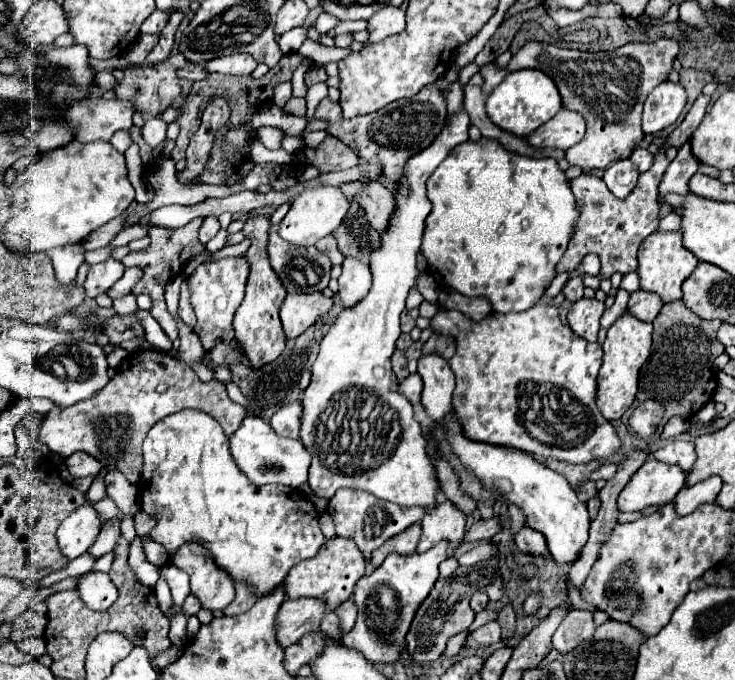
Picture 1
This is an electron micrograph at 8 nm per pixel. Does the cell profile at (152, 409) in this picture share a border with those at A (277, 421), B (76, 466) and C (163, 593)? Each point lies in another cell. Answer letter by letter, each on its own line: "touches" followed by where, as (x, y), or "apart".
A: apart
B: touches (86, 453)
C: apart

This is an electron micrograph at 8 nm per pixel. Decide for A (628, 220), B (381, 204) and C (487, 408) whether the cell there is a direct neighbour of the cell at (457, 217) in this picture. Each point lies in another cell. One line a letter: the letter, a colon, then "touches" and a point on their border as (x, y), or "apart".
A: touches (573, 227)
B: apart
C: touches (513, 311)

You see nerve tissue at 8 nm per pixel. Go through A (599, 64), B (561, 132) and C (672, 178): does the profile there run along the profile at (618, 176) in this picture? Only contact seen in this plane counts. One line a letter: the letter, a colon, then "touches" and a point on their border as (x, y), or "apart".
A: touches (616, 160)
B: apart
C: apart

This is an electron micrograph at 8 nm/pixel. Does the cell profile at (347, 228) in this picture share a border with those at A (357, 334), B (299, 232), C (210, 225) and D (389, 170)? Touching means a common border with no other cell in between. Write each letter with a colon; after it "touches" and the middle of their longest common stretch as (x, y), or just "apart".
A: touches (375, 249)
B: touches (341, 221)
C: apart
D: apart

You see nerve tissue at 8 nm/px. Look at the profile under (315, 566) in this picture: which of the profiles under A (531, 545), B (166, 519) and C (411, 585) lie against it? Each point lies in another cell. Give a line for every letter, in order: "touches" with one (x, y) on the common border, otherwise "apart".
A: apart
B: touches (303, 560)
C: touches (356, 582)

